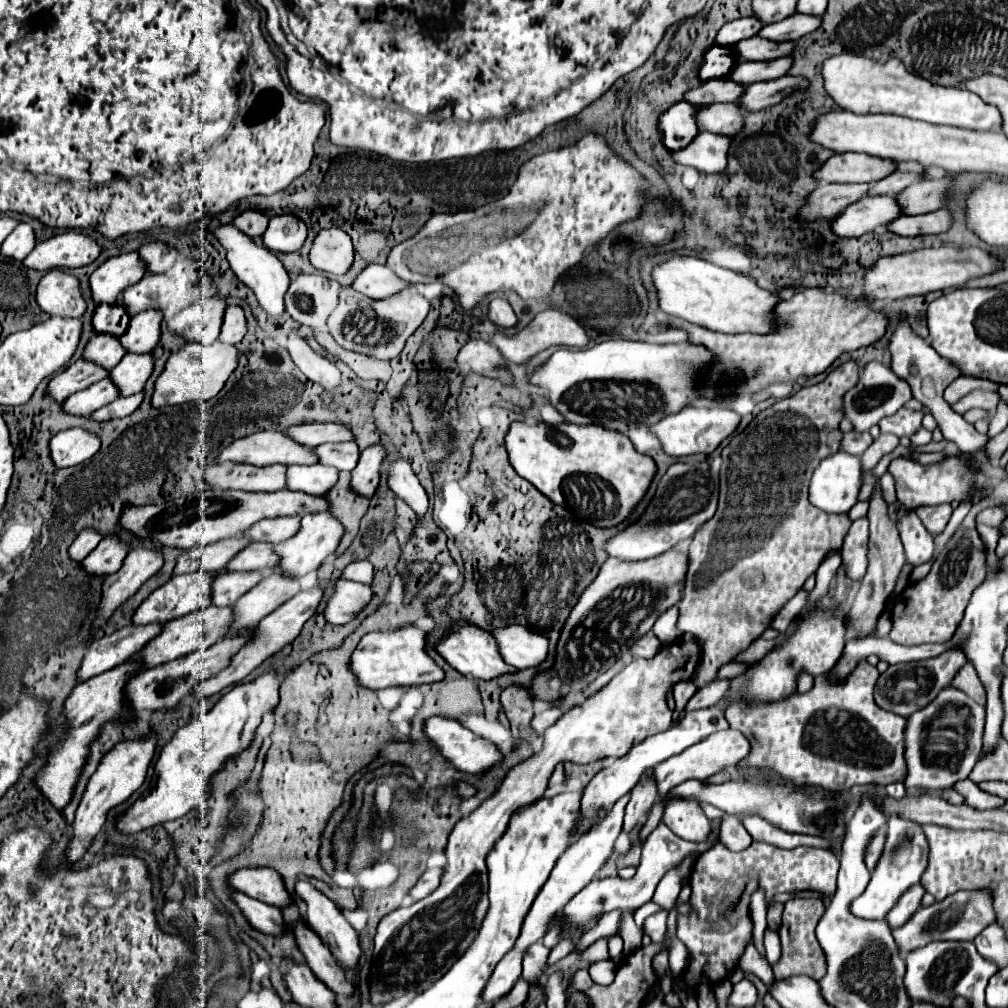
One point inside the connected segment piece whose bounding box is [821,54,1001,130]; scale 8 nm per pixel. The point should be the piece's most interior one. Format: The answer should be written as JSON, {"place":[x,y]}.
{"place":[856,83]}

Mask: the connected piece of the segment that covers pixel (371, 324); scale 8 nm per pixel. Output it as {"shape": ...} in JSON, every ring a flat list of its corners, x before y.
{"shape":[[407,286,395,296,375,300,367,298,361,292,345,288,341,292,341,304,329,316,329,330,339,346,345,350,361,352,379,360,393,360,405,346,405,340,421,326,425,316,431,310,431,302,423,298,415,286]]}

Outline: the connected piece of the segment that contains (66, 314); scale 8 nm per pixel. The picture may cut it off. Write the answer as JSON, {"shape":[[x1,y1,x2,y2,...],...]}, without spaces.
{"shape":[[63,270,45,272,37,286,35,300,45,314,59,318,79,318,87,308,79,290,79,280]]}

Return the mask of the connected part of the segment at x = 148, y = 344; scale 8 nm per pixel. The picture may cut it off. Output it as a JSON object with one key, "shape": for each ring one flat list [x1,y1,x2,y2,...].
{"shape":[[145,310,131,318,127,332,119,338,121,346,129,354,147,354,159,340,159,324,163,314,157,310]]}

